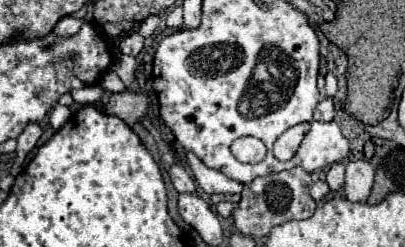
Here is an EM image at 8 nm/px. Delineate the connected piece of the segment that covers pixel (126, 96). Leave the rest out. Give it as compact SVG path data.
M132 92L112 94L106 106L106 114L122 118L132 128L148 114L148 100L144 94L132 94Z

